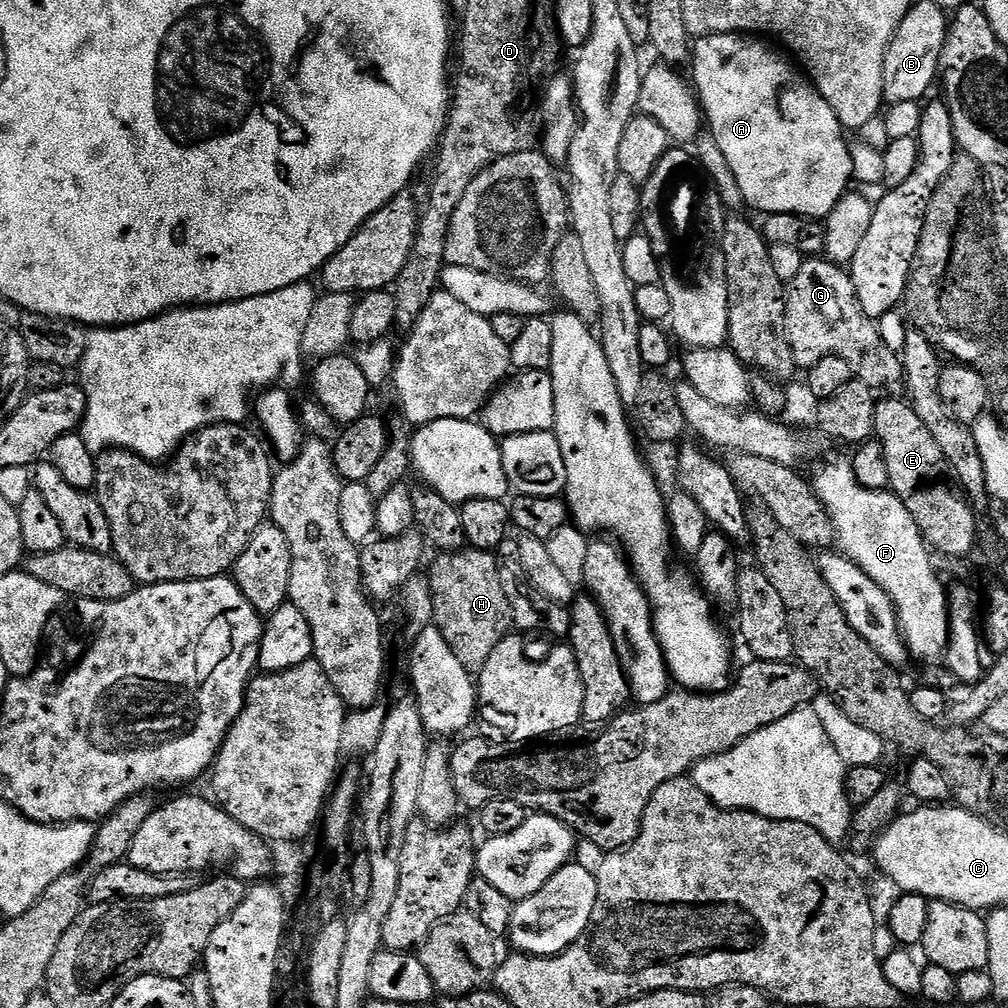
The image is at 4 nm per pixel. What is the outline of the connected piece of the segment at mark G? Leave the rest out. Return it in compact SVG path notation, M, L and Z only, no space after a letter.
M809 257L795 278L785 285L787 338L797 369L809 370L826 357L842 357L855 379L873 390L901 387L904 363L882 340L879 325L865 315L851 275L826 258Z

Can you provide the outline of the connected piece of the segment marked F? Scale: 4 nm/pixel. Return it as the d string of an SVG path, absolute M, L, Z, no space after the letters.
M848 458L836 460L825 472L818 473L816 480L814 479L814 487L820 501L824 503L824 509L832 519L833 526L836 527L839 551L856 563L867 576L874 578L886 590L886 594L892 596L892 601L896 604L896 613L900 618L900 630L909 653L920 660L936 660L939 656L941 659L949 648L948 592L946 584L944 588L935 566L932 565L933 553L923 534L918 530L914 518L910 518L910 510L906 510L904 503L891 490L883 492L866 490L866 486L858 482L851 459Z

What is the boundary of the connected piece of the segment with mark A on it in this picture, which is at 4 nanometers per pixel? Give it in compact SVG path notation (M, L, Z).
M719 32L716 36L701 36L695 41L694 51L691 53L690 69L692 68L692 76L696 79L694 92L698 97L703 119L706 121L713 138L717 140L718 146L722 148L726 160L729 162L730 170L734 172L734 176L738 180L738 187L744 195L745 205L749 209L751 207L757 208L760 214L771 214L773 212L798 214L799 216L807 216L809 220L823 221L834 210L844 194L849 191L850 186L848 184L853 183L852 156L848 153L847 142L844 141L846 129L834 114L832 107L826 102L826 98L822 98L822 94L813 86L807 75L799 67L793 66L791 68L778 53L771 52L760 40L763 39L753 38L748 34Z

